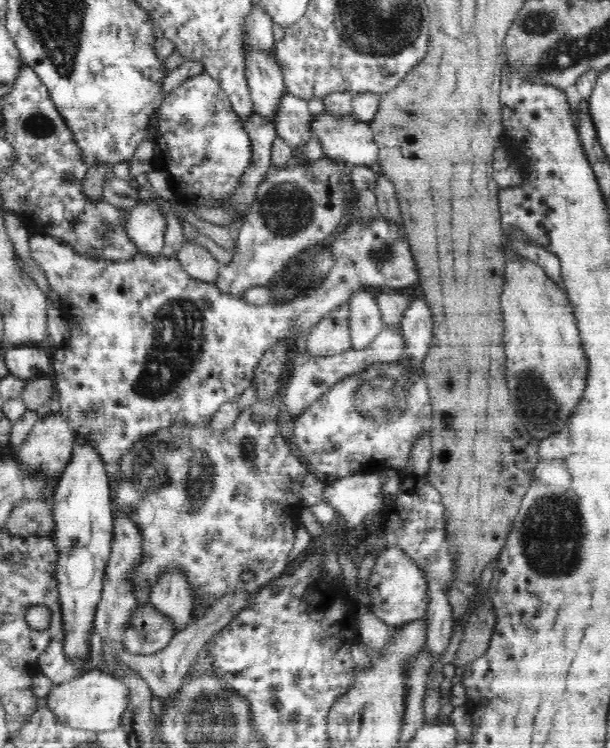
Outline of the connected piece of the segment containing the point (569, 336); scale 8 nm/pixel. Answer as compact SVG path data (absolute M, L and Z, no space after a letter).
M526 259L508 260L503 274L500 304L505 348L505 379L512 408L535 439L558 434L581 401L587 381L589 359L583 349L576 317L568 295L541 266Z

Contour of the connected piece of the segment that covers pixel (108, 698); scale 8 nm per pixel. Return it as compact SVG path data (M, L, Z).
M92 670L76 678L55 684L46 696L46 706L58 722L80 730L94 732L114 730L120 726L128 701L128 687L117 678L99 670Z

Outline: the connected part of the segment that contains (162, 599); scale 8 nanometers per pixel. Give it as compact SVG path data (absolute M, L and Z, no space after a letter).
M178 569L162 571L152 587L150 604L172 619L176 632L192 622L195 600L186 575Z

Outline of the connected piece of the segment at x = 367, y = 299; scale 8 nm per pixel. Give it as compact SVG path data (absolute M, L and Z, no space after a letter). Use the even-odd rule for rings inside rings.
M362 287L354 292L347 302L350 307L349 334L352 349L366 348L384 328L376 303L376 294L370 287Z

